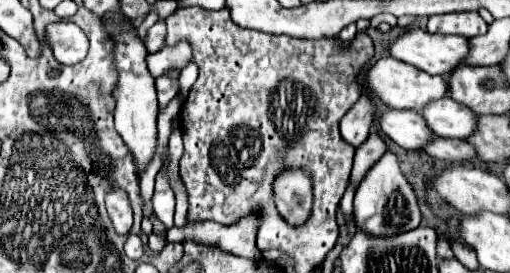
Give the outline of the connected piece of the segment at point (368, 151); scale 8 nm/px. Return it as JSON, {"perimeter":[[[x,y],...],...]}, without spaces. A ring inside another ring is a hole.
{"perimeter":[[[373,131],[355,151],[355,163],[353,163],[353,171],[351,171],[351,183],[357,187],[363,179],[363,175],[369,171],[369,167],[387,151],[383,137]]]}

